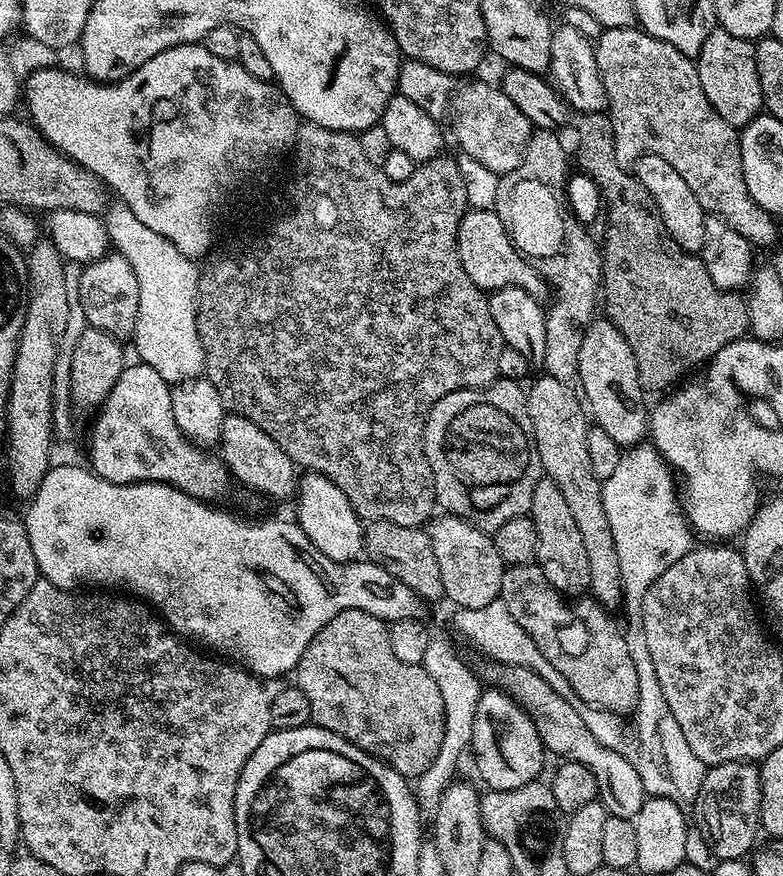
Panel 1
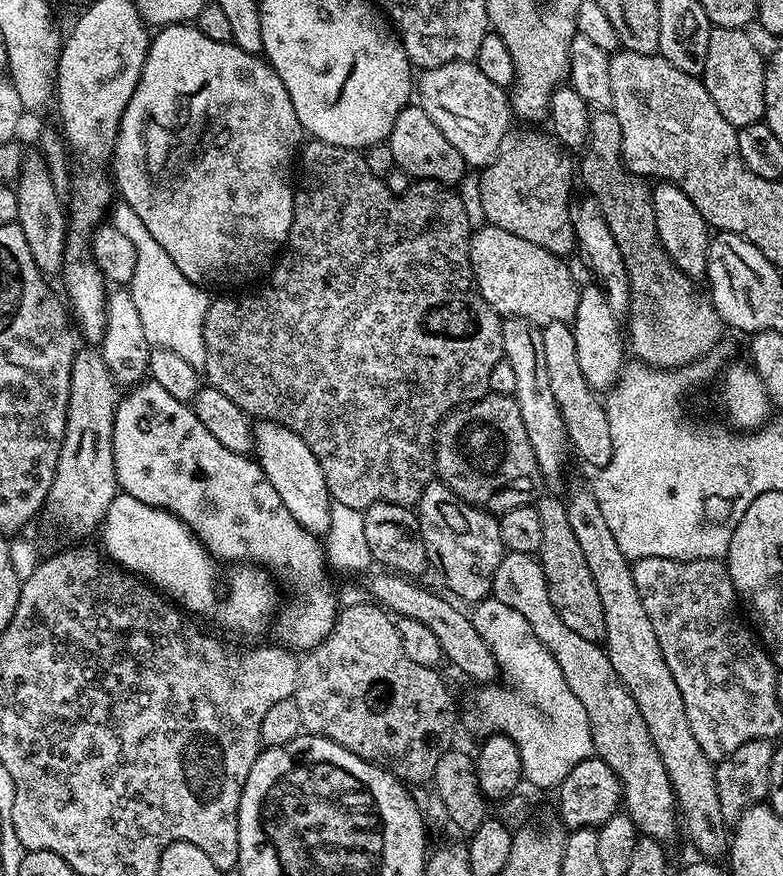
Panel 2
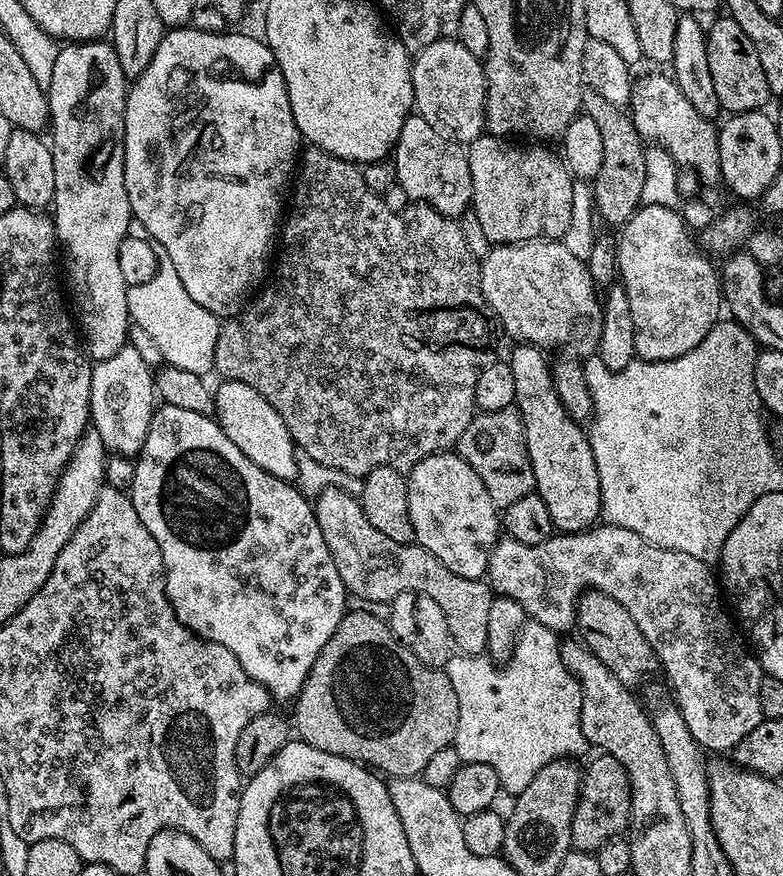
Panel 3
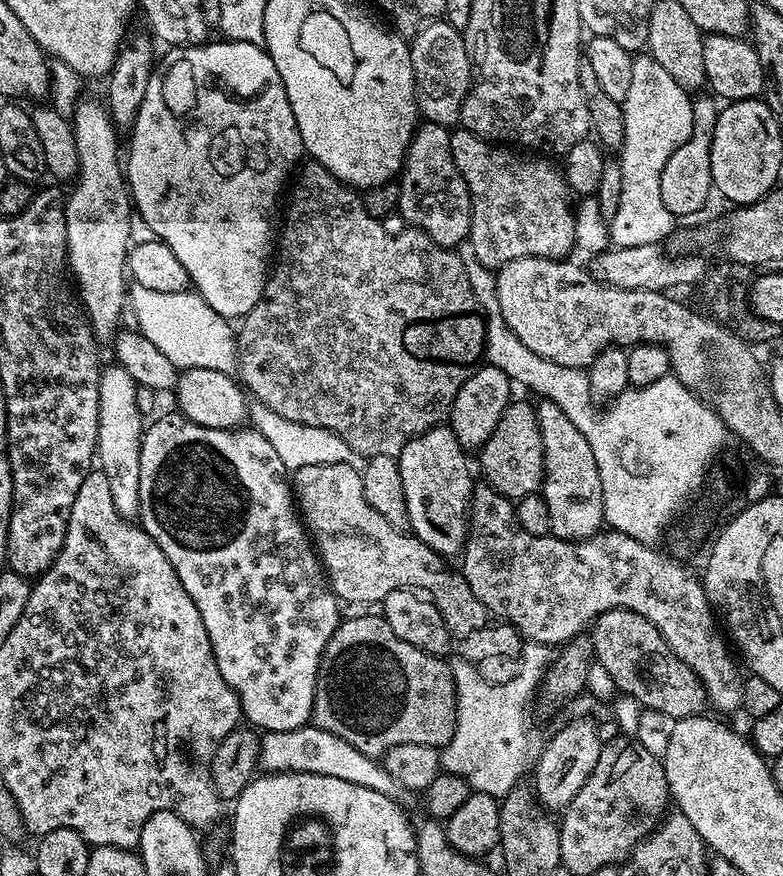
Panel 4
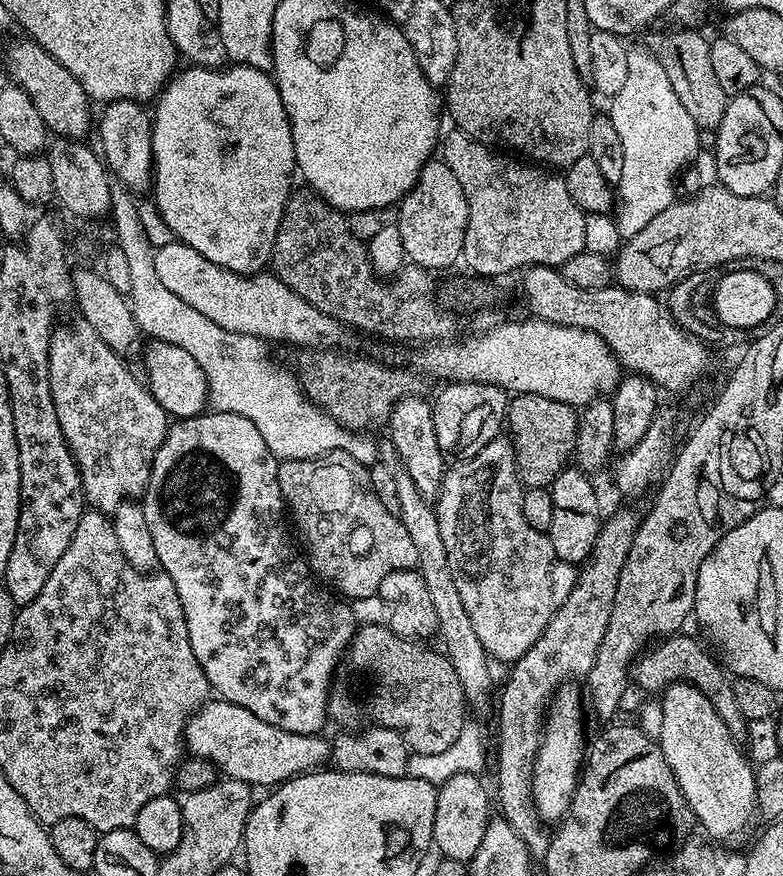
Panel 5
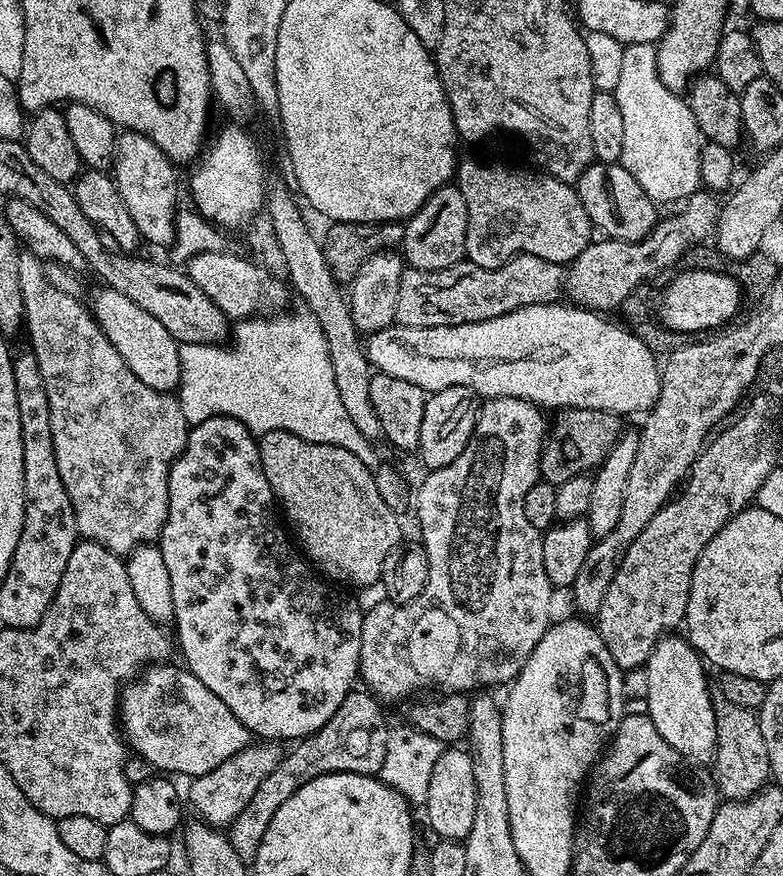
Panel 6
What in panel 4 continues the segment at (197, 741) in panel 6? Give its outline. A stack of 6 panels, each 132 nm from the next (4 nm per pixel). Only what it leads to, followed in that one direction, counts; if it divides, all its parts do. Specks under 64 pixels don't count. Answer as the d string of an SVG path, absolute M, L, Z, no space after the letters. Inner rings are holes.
M305 726L298 730L264 732L259 739L259 767L265 773L322 774L328 778L342 778L346 782L354 782L354 786L366 786L366 790L378 790L378 794L386 794L393 798L399 797L398 794L401 795L402 789L399 782L390 778L390 774L379 759L362 754L362 750L354 750L354 746L350 746L350 742L338 738L338 734L330 734L330 730Z

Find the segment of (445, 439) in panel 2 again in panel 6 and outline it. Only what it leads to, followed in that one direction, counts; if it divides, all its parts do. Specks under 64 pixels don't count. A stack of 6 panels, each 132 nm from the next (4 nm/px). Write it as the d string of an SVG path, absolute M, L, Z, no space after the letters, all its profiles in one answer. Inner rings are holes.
M566 408L555 413L556 421L551 421L550 431L547 433L544 448L540 451L540 474L548 484L561 484L575 476L583 476L599 468L606 458L606 454L616 444L622 431L621 417L613 412L590 410L589 408Z

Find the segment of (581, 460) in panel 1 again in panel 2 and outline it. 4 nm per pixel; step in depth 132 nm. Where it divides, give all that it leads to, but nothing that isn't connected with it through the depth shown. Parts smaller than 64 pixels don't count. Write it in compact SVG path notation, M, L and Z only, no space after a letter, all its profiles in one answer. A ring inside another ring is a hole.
M580 488L566 496L566 503L566 518L570 518L570 527L578 537L578 546L582 546L590 578L594 578L594 586L598 586L598 598L602 602L604 615L602 647L610 658L610 666L614 666L626 690L634 702L638 702L638 710L642 710L646 730L650 730L650 738L654 738L662 766L666 766L683 827L684 824L688 827L693 846L704 855L701 857L720 858L716 856L729 851L730 832L724 829L726 821L718 802L716 764L704 753L702 746L698 746L690 730L690 722L686 722L682 690L678 690L678 682L674 682L674 674L670 674L670 666L666 666L662 646L658 646L658 634L654 634L650 614L646 614L638 586L634 586L632 564L614 539L595 491L588 489L587 492Z

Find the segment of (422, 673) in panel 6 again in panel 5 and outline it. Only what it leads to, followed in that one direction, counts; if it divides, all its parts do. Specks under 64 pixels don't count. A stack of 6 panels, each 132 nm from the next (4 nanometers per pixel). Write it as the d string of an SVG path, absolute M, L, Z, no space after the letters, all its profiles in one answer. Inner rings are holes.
M494 439L486 446L482 446L482 450L478 450L478 454L474 454L474 458L461 460L453 465L453 468L451 465L445 471L440 490L434 497L438 530L442 534L442 543L446 546L450 574L454 578L454 586L458 586L458 598L462 598L462 606L466 608L466 614L470 616L470 622L474 626L474 634L478 634L478 642L482 642L485 652L493 661L508 660L507 662L514 662L518 658L522 658L522 654L526 654L526 650L530 650L530 646L534 646L534 642L538 642L538 638L542 634L542 630L546 630L550 618L554 618L554 614L562 606L562 602L566 602L570 590L574 590L576 585L578 568L577 565L558 558L558 554L554 554L554 546L550 546L547 535L534 530L534 526L530 526L526 523L526 518L522 518L522 506L520 505L522 485L520 476L516 473L516 455L512 449L511 439Z

